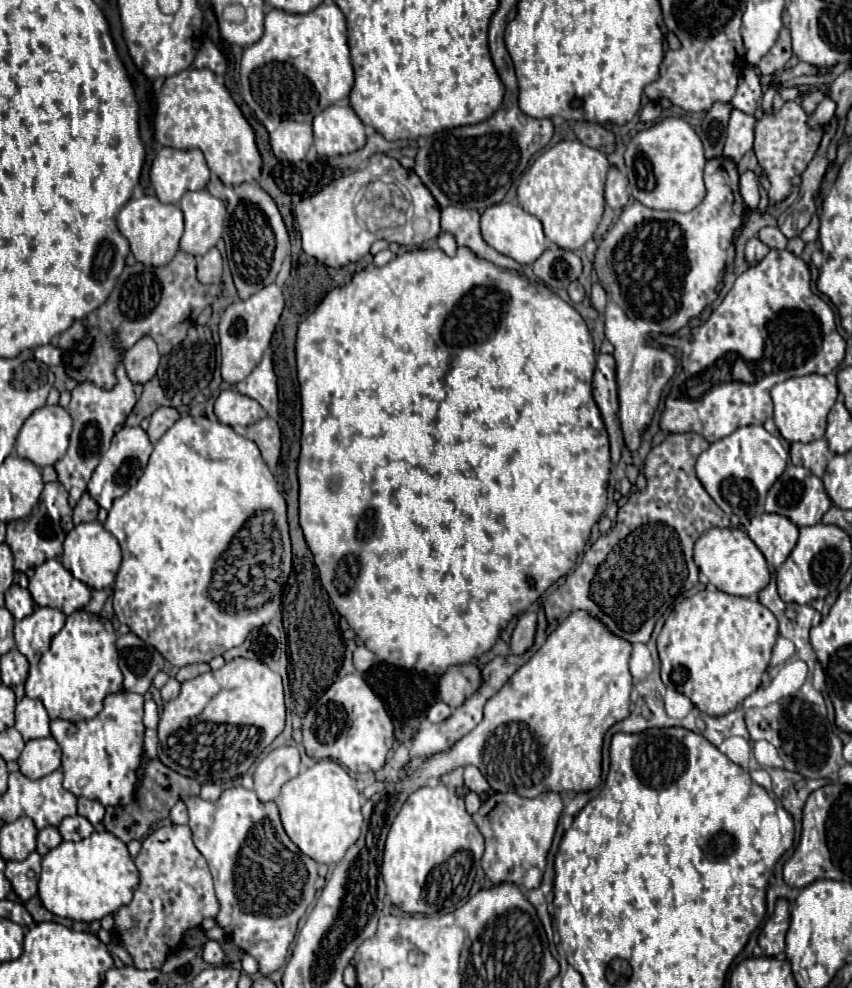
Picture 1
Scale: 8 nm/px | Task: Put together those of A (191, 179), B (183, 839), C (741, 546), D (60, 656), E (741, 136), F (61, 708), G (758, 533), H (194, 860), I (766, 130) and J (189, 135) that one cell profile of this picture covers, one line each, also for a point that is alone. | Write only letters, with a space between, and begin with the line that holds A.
A
B H
C
D F
E
G
I
J

